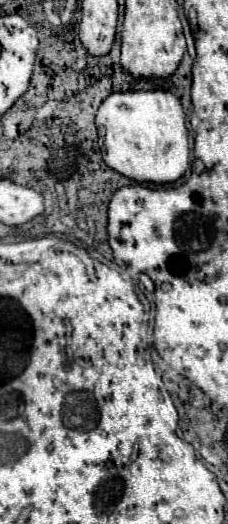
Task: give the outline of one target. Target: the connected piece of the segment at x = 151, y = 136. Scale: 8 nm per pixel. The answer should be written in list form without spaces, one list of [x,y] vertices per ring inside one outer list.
[[[168,90],[112,92],[98,108],[96,128],[104,162],[130,180],[170,184],[182,178],[190,166],[184,112],[180,100]]]

